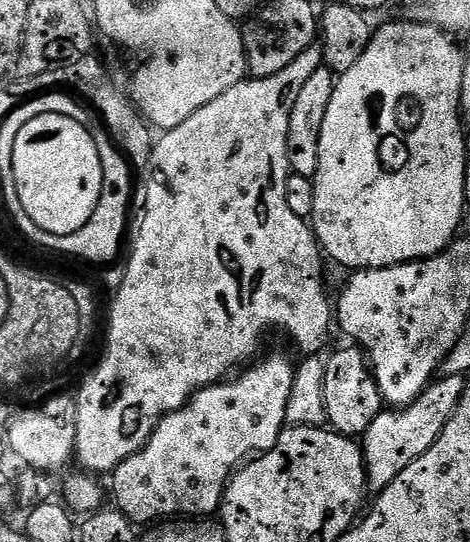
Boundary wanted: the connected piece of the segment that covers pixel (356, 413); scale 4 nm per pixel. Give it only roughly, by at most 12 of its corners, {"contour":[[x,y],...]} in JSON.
{"contour":[[354,344],[326,359],[327,426],[362,436],[385,408]]}

